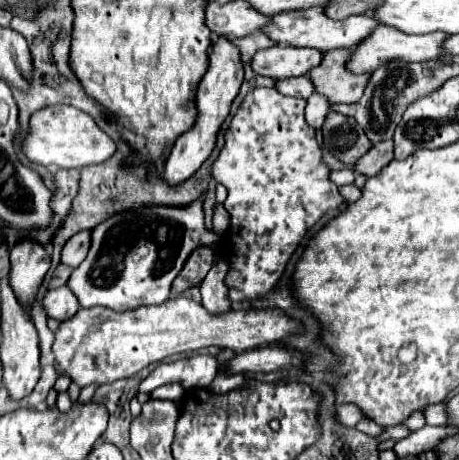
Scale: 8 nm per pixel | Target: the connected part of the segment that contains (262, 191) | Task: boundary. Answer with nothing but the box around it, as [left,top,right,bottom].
[212,87,346,301]

